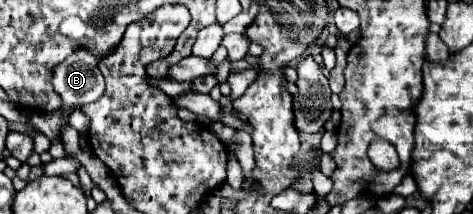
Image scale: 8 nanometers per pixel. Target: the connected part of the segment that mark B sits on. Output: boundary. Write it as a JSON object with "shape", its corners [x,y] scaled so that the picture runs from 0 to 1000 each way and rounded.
{"shape":[[[182,229],[156,238],[144,276],[118,304],[110,397],[131,463],[135,556],[156,509],[207,472],[220,435],[220,360],[207,322],[207,266]]]}

